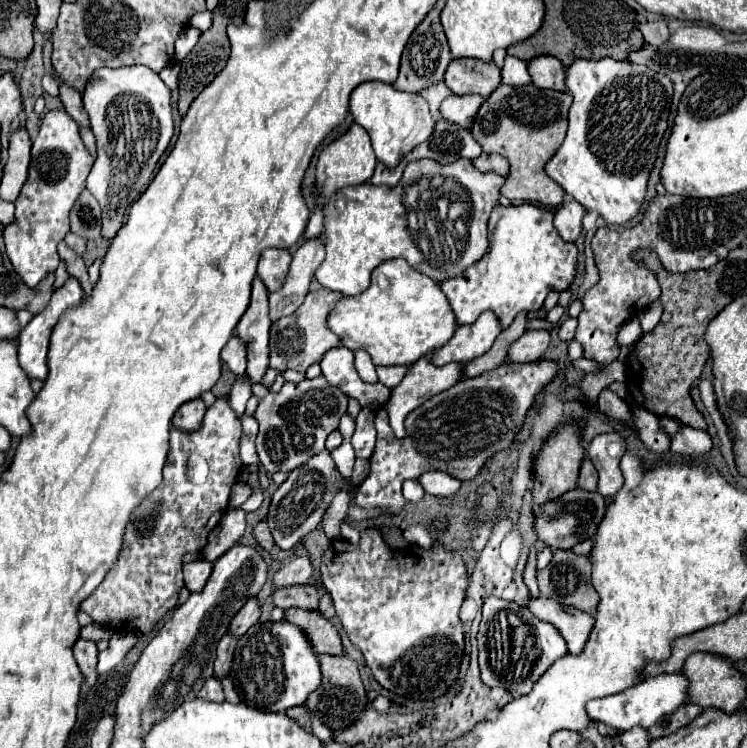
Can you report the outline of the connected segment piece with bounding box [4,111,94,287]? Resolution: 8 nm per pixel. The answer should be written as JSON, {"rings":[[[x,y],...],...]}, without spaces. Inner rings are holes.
{"rings":[[[48,111],[42,119],[38,137],[34,139],[28,179],[16,199],[16,221],[4,231],[12,267],[28,287],[36,287],[60,265],[56,245],[70,231],[68,213],[80,191],[86,187],[86,175],[92,169],[92,161],[92,155],[80,139],[78,123],[66,111]]]}

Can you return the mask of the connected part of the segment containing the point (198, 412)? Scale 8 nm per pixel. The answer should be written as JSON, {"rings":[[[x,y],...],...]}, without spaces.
{"rings":[[[192,399],[192,401],[186,401],[184,405],[180,405],[176,415],[172,417],[172,423],[174,423],[174,427],[178,427],[182,431],[198,429],[200,421],[204,419],[204,413],[206,413],[206,405],[202,403],[202,399]]]}

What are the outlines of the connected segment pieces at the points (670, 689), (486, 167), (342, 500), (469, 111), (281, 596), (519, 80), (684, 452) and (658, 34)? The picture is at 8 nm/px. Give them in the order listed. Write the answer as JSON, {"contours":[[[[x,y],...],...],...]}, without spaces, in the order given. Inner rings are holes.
{"contours":[[[[674,673],[674,675],[656,675],[656,677],[646,677],[642,681],[638,681],[636,685],[624,689],[622,693],[610,695],[610,697],[602,697],[602,699],[594,699],[588,701],[586,711],[588,717],[592,721],[600,721],[606,727],[614,729],[614,731],[626,731],[630,727],[652,727],[656,721],[660,721],[660,717],[674,713],[680,705],[688,703],[688,681],[682,673]]],[[[482,153],[472,161],[472,165],[480,171],[494,171],[494,173],[500,173],[502,177],[508,175],[508,161],[498,153]]],[[[339,490],[323,516],[323,529],[329,541],[341,538],[340,524],[351,504],[348,494]]],[[[466,93],[466,95],[448,95],[442,105],[440,105],[440,115],[456,125],[464,125],[468,127],[470,125],[470,119],[478,113],[480,105],[484,103],[484,99],[480,95],[472,95],[472,93]]],[[[312,585],[282,587],[282,589],[274,589],[274,593],[272,593],[272,601],[280,609],[290,609],[290,607],[316,609],[318,599],[320,599],[320,593],[318,593],[318,589],[312,589]]],[[[506,55],[506,59],[504,59],[504,67],[502,67],[502,83],[512,85],[512,87],[528,85],[528,83],[530,83],[528,65],[526,65],[524,61],[520,61],[518,57]]],[[[682,425],[672,437],[670,437],[670,449],[672,453],[682,455],[684,459],[692,461],[694,457],[700,457],[708,453],[712,447],[710,435],[702,429],[694,429],[690,425]]],[[[654,21],[654,23],[644,23],[640,25],[640,31],[644,35],[644,41],[648,45],[662,45],[668,41],[668,27],[666,21]]]]}

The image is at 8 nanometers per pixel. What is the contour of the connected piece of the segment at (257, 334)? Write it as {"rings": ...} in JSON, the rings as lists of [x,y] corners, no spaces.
{"rings":[[[256,277],[252,285],[252,299],[238,321],[234,335],[246,343],[248,353],[248,371],[252,383],[260,383],[264,371],[268,369],[268,331],[270,331],[270,317],[268,317],[268,289]]]}

